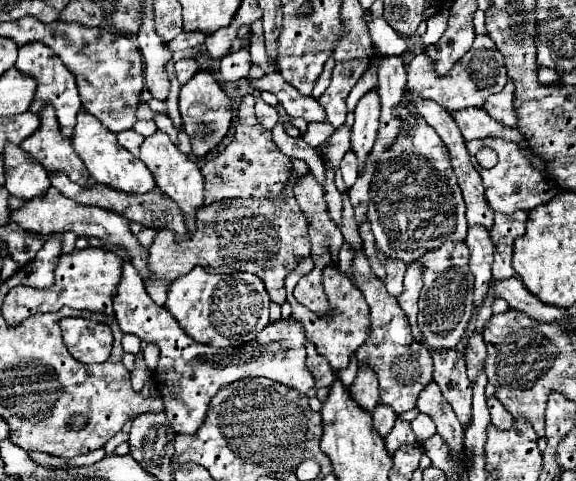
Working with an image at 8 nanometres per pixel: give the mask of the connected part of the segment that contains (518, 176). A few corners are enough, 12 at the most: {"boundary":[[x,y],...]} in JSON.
{"boundary":[[466,141],[470,155],[482,147],[498,165],[482,169],[486,201],[494,211],[530,211],[558,195],[512,141]]}

